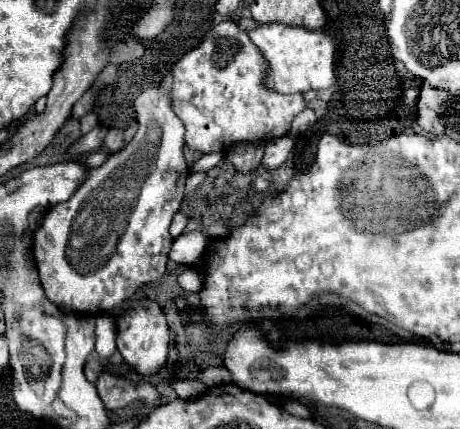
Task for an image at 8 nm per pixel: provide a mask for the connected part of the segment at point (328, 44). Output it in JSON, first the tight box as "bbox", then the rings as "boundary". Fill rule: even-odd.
{"bbox":[250,22,338,94],"boundary":[[[270,22],[256,26],[250,32],[252,42],[260,48],[264,58],[270,64],[270,80],[272,90],[282,94],[306,92],[306,90],[324,90],[336,82],[336,50],[338,42],[334,36],[324,30],[306,30],[304,26],[282,26],[280,22]]]}

